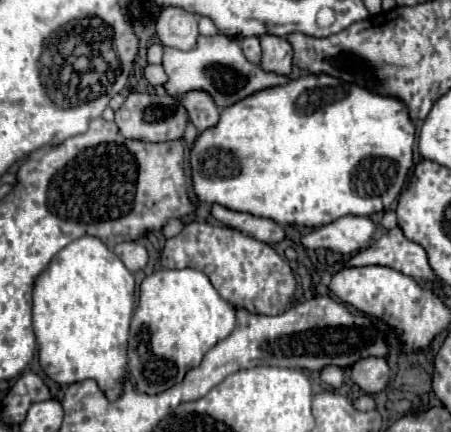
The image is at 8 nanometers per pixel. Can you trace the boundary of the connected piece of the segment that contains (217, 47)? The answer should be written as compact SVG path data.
M217 33L213 37L203 37L201 35L199 41L197 41L197 47L191 49L191 51L179 51L179 49L165 47L163 67L169 75L169 81L165 83L165 89L171 95L183 95L191 89L205 89L215 99L219 109L225 109L225 107L245 99L247 95L255 93L255 91L275 87L275 85L283 85L283 83L289 81L289 75L267 73L259 65L247 61L239 43L229 39L227 35L221 35L221 33Z

